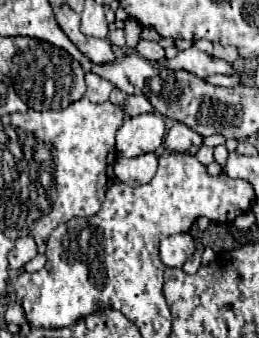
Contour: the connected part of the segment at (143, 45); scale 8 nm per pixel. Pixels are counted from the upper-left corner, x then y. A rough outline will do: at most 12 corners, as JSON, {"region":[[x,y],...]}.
{"region":[[139,41],[135,51],[159,63],[165,59],[163,47],[155,41]]}

